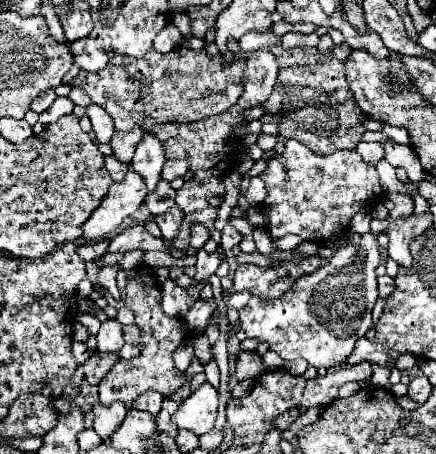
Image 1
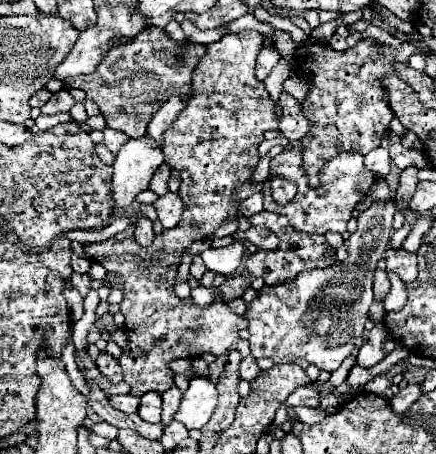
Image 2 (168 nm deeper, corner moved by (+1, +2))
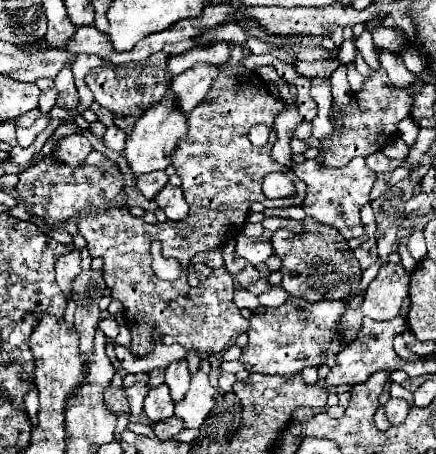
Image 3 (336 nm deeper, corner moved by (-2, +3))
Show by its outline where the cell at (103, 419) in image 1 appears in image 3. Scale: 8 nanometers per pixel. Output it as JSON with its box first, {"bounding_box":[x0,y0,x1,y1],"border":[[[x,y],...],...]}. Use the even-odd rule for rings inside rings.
{"bounding_box":[127,384,147,416],"border":[[[135,384],[135,386],[127,388],[127,398],[129,398],[129,406],[131,406],[133,416],[139,416],[143,412],[145,396],[147,396],[147,390],[143,384]]]}

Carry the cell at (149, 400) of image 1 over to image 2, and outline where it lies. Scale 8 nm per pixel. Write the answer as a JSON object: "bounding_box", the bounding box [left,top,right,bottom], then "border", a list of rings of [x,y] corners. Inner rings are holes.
{"bounding_box":[138,393,162,423],"border":[[[144,393],[142,395],[142,403],[140,403],[140,409],[138,409],[138,415],[148,421],[148,423],[160,423],[160,413],[162,413],[162,407],[160,407],[162,399],[160,399],[160,393]]]}

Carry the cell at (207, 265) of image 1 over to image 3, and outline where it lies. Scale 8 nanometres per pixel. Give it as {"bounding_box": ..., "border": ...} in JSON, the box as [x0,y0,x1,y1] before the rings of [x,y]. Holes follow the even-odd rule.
{"bounding_box":[235,236,273,264],"border":[[[259,236],[259,240],[253,238],[237,238],[235,244],[235,256],[243,256],[245,260],[249,260],[251,264],[261,264],[265,262],[269,256],[273,254],[273,246],[271,246],[271,238],[269,236]]]}

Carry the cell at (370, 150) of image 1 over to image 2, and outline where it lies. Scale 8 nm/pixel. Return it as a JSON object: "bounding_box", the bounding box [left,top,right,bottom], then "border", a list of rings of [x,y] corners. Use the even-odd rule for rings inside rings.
{"bounding_box":[364,147,390,177],"border":[[[376,147],[364,157],[364,161],[366,161],[366,167],[378,177],[386,177],[386,173],[390,171],[390,155],[386,147]]]}

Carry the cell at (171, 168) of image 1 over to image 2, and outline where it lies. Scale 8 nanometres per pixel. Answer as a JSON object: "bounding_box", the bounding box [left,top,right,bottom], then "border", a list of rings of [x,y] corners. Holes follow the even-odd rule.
{"bounding_box":[150,163,170,195],"border":[[[162,163],[162,165],[156,169],[154,177],[152,177],[150,191],[154,191],[156,195],[164,195],[164,193],[168,191],[168,189],[166,189],[166,183],[168,183],[168,179],[170,179],[170,167],[168,167],[166,163]]]}

